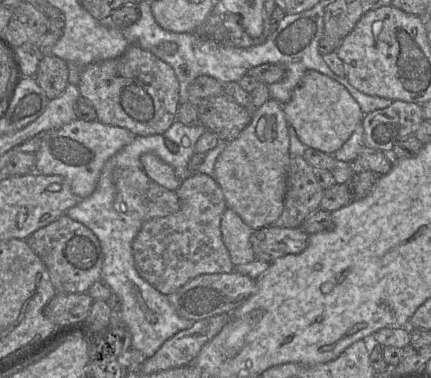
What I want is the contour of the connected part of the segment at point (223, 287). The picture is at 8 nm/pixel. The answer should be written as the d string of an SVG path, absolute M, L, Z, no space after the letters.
M236 271L202 274L191 279L167 297L180 317L195 322L219 314L230 314L255 293L256 287L256 280Z

